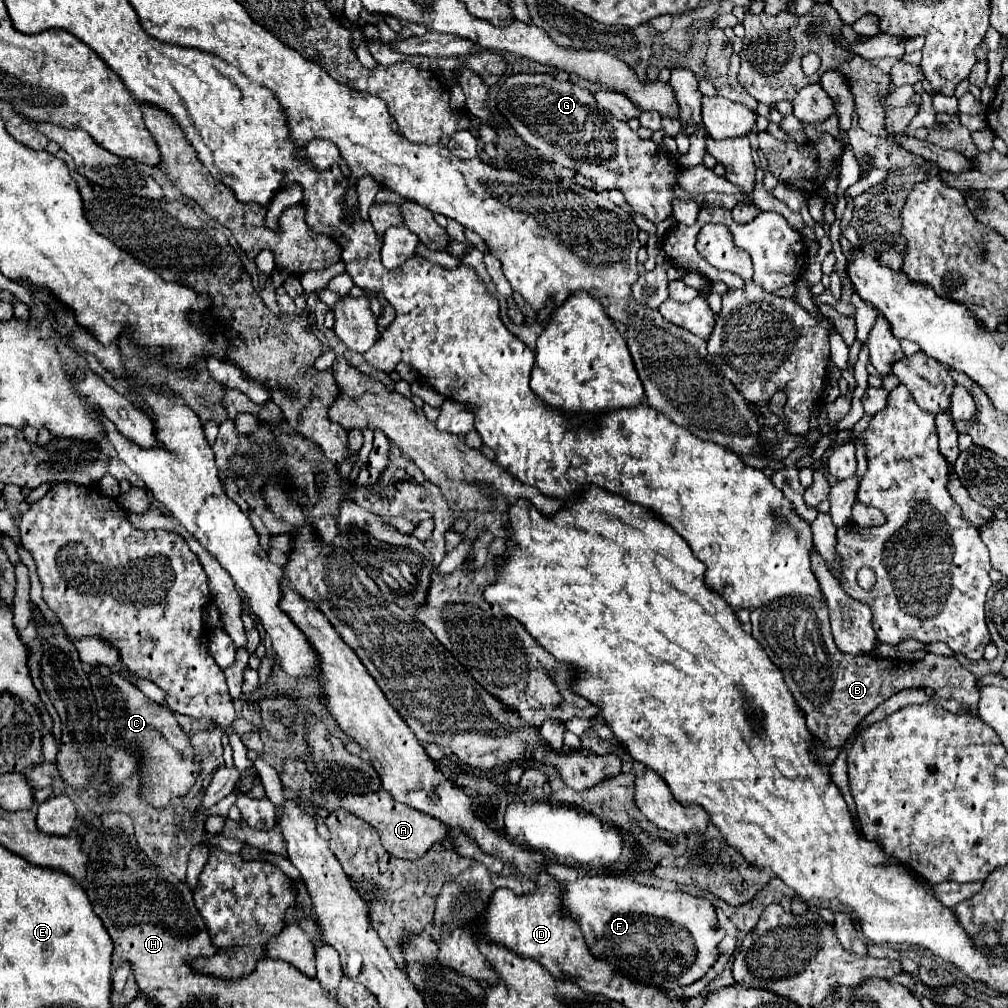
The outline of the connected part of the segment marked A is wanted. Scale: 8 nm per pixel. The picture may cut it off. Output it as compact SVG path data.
M380 790L380 792L376 792L376 794L354 794L354 796L350 794L350 796L346 796L344 800L340 800L334 792L330 792L328 796L320 796L320 794L316 792L314 798L312 798L312 802L314 802L314 808L304 806L304 810L310 812L312 816L318 814L318 808L328 808L328 810L340 810L340 808L342 808L342 810L352 812L352 814L356 814L358 818L370 822L370 824L378 830L384 848L386 848L390 854L400 856L400 858L418 858L418 856L424 856L426 850L428 850L430 846L434 846L436 842L444 844L446 826L444 826L440 820L436 820L436 818L432 818L432 816L426 816L426 814L422 814L422 812L418 812L418 810L406 806L406 804L396 802L396 800L394 800L388 792L384 792L384 790Z

